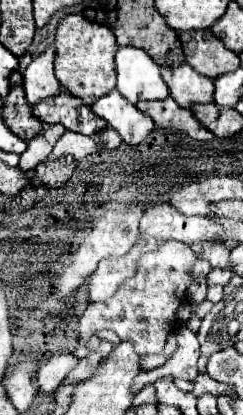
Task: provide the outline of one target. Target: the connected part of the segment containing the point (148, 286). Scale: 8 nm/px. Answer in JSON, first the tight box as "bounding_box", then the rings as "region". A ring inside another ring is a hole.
{"bounding_box":[80,242,196,354],"region":[[[166,242],[166,244],[160,244],[158,248],[154,248],[152,252],[144,254],[138,262],[138,272],[134,278],[128,278],[118,290],[114,296],[110,296],[108,300],[104,302],[90,302],[88,308],[84,310],[84,316],[80,320],[80,326],[86,328],[86,334],[94,336],[98,334],[100,330],[114,330],[120,340],[126,340],[126,342],[132,342],[134,344],[134,350],[136,354],[160,354],[164,344],[166,344],[166,338],[172,330],[178,328],[178,308],[182,304],[188,302],[188,286],[192,284],[192,266],[196,262],[196,256],[194,252],[182,244],[182,242]]]}

